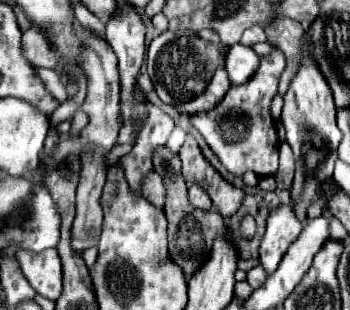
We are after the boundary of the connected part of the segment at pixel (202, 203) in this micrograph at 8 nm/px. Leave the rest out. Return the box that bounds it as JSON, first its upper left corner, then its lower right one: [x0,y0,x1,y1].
[188,183,212,209]

